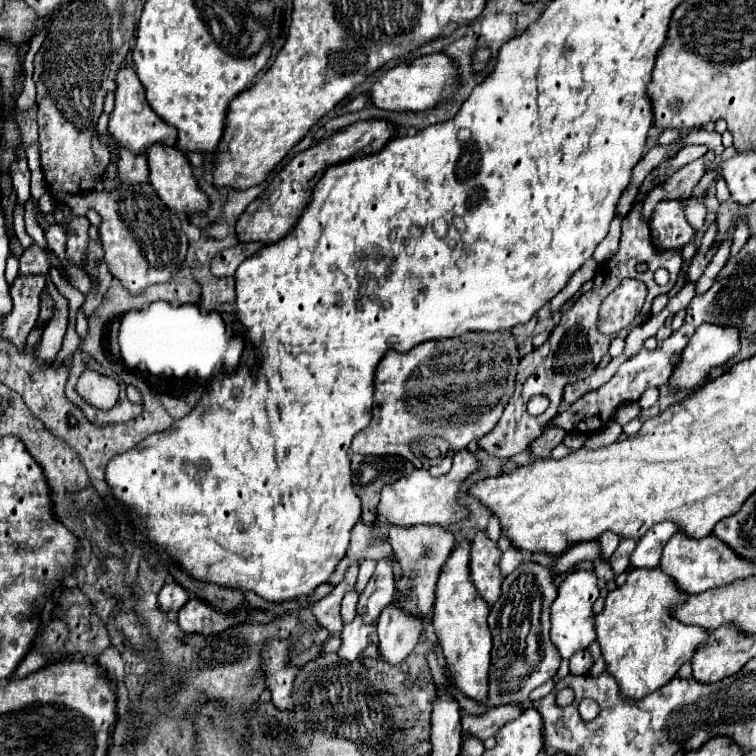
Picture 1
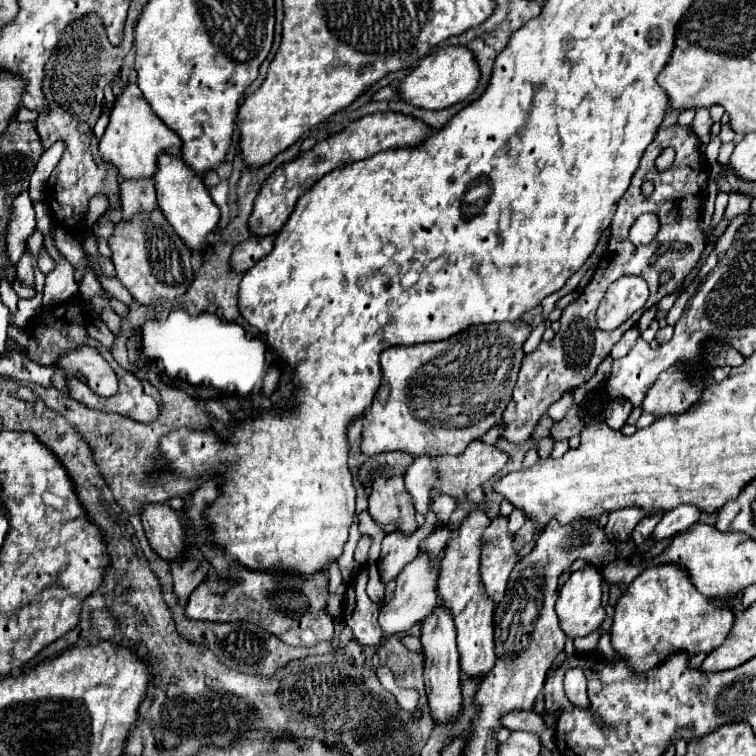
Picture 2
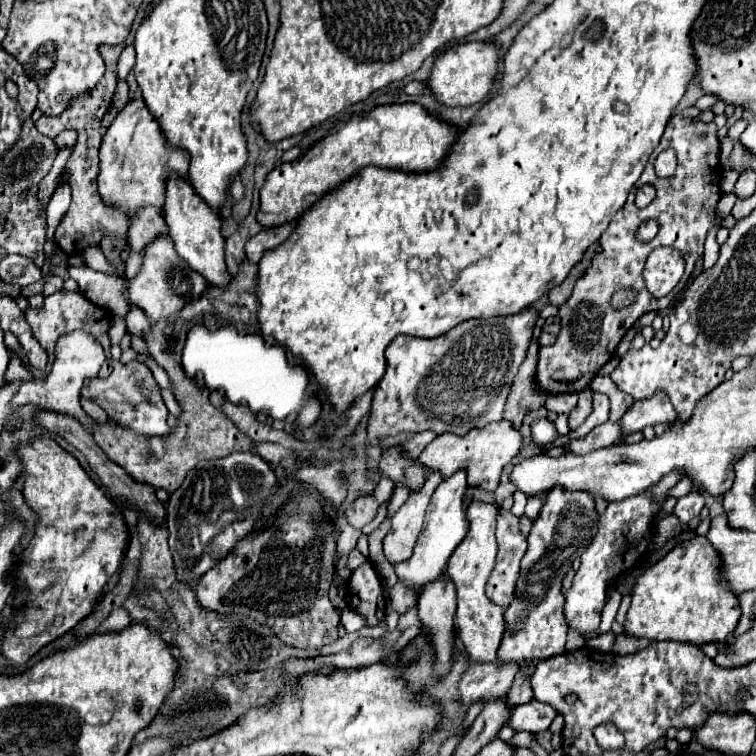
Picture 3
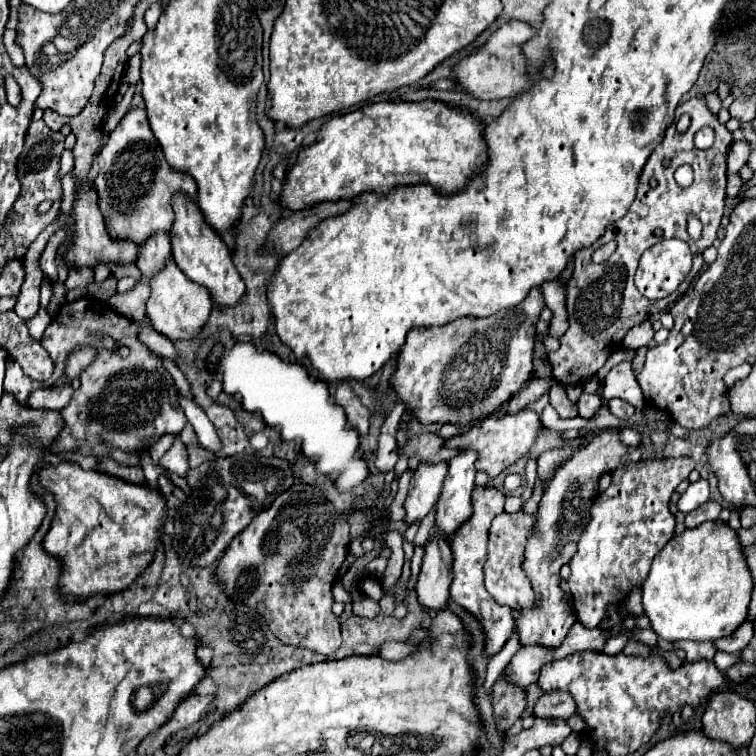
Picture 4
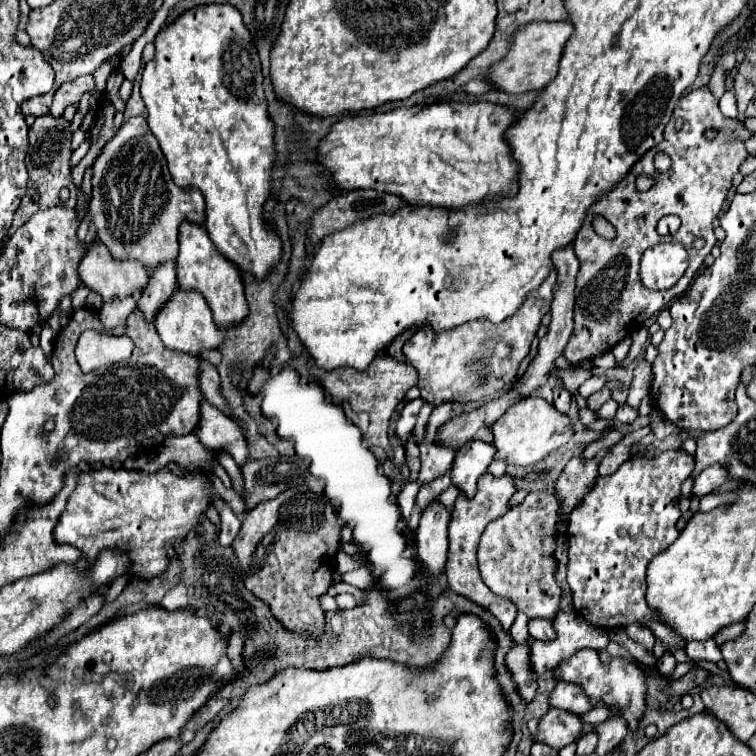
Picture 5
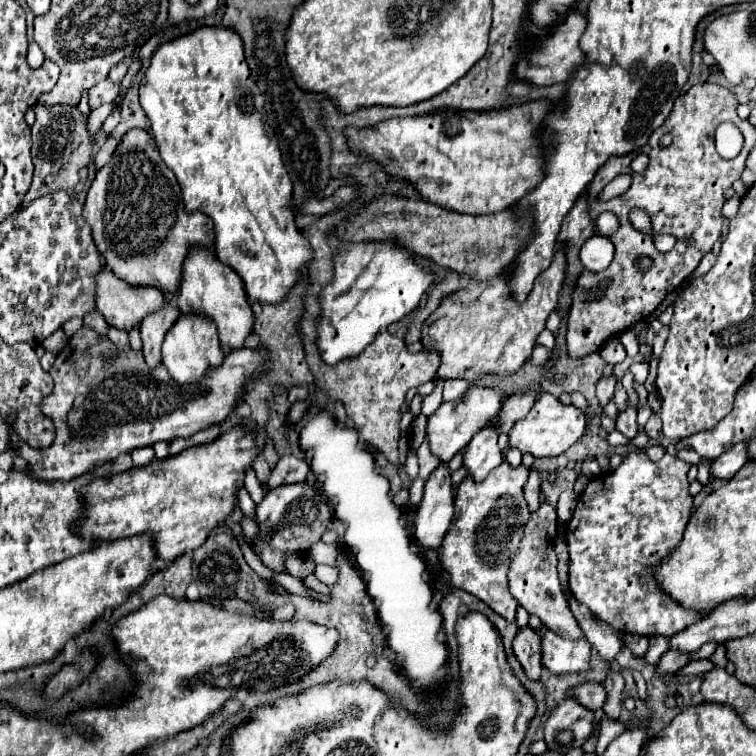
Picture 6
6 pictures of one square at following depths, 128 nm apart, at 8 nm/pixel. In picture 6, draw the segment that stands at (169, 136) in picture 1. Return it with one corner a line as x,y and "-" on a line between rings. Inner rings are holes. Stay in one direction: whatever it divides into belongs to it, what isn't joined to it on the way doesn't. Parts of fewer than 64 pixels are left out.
130,130
124,140
118,144
112,160
98,170
86,198
86,218
92,228
94,242
100,254
106,260
106,266
130,286
154,286
164,294
178,296
182,284
182,264
188,256
188,250
194,246
214,248
214,226
208,216
202,212
188,214
182,204
180,186
172,170
164,164
158,154
156,142
146,130

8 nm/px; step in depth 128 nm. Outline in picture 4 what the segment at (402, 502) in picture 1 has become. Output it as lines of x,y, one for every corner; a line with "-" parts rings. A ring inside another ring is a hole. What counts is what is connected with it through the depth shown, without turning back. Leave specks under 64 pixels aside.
522,408
516,414
506,414
504,418
488,418
478,426
472,426
466,434
452,436
446,444
450,448
464,448
464,450
476,450
478,452
478,462
476,468
488,472
490,478
496,478
500,472
510,468
516,460
524,458
530,448
536,444
536,438
544,430
540,416
532,408

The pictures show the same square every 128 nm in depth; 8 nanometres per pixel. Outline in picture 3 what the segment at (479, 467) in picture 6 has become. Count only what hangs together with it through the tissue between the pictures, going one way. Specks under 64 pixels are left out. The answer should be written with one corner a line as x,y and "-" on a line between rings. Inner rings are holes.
460,468
452,476
444,478
444,482
436,488
432,502
426,510
424,528
422,528
422,534
418,536
414,554
410,556
410,560
406,560
402,564
394,564
398,578
404,580
414,590
420,590
424,584
438,578
444,572
444,566
446,566
450,554
454,552
454,548
460,544
460,540
464,540
466,530
468,530
468,518
466,518
466,512
464,512
466,490
468,490
468,482
466,482
464,468

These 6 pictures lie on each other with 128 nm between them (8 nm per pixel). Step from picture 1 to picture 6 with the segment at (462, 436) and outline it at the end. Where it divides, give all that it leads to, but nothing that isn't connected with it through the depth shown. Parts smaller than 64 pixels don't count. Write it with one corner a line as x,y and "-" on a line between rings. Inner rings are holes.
558,246
552,264
536,278
524,302
512,296
508,282
480,282
476,278
466,280
460,290
448,294
422,330
422,344
442,354
438,376
476,380
480,374
506,376
516,372
530,358
536,338
546,328
550,312
558,306
566,266
566,246

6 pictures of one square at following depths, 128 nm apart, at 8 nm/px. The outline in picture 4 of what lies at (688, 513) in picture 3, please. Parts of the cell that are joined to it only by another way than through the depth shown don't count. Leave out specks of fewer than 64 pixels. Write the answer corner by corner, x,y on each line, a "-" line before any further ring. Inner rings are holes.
700,478
698,482
690,484
690,486
688,486
688,490
680,496
680,500
678,500
678,510
680,510
680,512
684,512
684,514
688,514
688,512
696,510
700,504
708,502
708,492
710,492
708,480

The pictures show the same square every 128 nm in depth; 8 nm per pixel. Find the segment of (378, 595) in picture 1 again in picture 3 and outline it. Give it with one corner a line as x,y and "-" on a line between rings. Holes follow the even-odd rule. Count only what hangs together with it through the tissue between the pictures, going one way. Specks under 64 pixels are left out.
432,470
424,482
424,486
416,492
410,492
408,500
400,506
400,510
392,516
392,528
384,538
384,554
388,562
402,562
412,556
412,548
418,540
424,512
430,504
430,498
436,486
442,482
442,474

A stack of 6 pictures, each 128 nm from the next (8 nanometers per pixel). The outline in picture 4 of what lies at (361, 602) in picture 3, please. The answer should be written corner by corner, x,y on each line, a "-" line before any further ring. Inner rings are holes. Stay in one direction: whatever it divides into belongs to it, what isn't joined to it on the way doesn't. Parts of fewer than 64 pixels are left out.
372,576
360,580
360,590
362,590
368,598
372,598
372,600
376,600
376,602
378,602
380,596
382,596
382,586
380,586
380,582
378,582
376,578
372,578

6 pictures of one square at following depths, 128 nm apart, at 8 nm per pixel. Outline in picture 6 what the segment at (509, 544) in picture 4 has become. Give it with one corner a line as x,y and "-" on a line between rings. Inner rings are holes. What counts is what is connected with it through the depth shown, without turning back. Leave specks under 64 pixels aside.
542,502
540,508
532,512
528,526
524,526
524,540
520,544
520,552
516,552
516,556
512,558
508,572
510,592
518,600
518,604
522,604
530,614
536,614
548,630
554,630
558,636
566,640
582,640
584,632
578,620
574,618
572,610
568,608
566,596
562,594
558,582
554,540
556,540
556,510
548,502

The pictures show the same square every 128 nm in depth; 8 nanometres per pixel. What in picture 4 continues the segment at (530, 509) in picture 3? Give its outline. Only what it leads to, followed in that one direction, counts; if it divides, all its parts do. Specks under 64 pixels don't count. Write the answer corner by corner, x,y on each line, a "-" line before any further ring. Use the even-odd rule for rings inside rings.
556,448
556,450
550,450
550,452
544,452
537,460
537,478
548,482
552,478
552,472
564,462
568,460
572,454
576,452
574,450
564,450
564,448

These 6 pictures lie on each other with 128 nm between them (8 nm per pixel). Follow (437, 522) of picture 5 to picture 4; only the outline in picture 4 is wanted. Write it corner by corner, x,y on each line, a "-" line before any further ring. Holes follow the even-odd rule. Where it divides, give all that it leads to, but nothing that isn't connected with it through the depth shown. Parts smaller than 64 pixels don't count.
432,532
424,544
424,560
416,582
418,600
430,610
442,610
448,602
452,582
452,552
448,540
440,532

